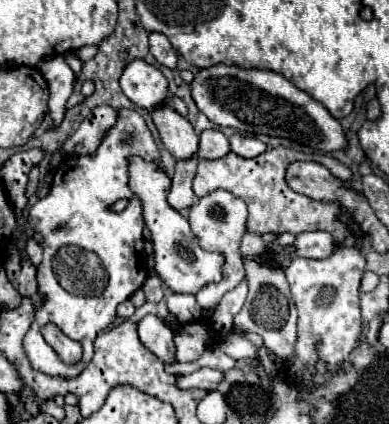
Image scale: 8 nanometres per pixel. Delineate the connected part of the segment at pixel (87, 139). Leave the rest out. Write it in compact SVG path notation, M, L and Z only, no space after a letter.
M95 107L81 123L81 127L63 143L61 151L69 155L83 155L93 153L97 149L97 143L101 143L105 131L113 127L117 119L117 113L113 107Z

